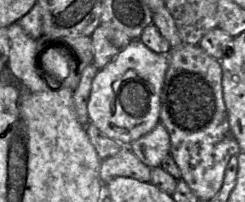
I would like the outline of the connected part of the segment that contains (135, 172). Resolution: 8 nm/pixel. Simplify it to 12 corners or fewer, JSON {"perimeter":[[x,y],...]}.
{"perimeter":[[128,147],[101,161],[105,185],[116,177],[150,182],[151,168]]}

